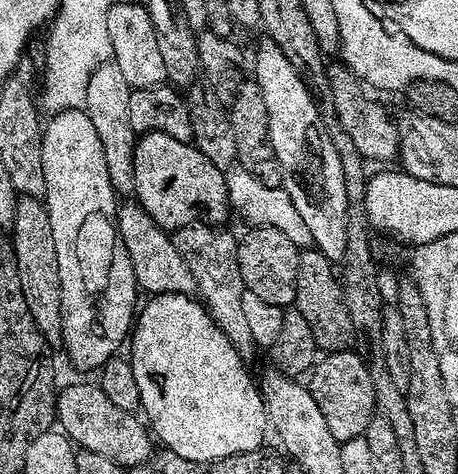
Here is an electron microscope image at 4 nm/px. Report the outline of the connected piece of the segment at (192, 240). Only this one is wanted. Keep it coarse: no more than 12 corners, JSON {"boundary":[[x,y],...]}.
{"boundary":[[203,222],[175,230],[176,252],[220,332],[244,360],[238,238]]}

